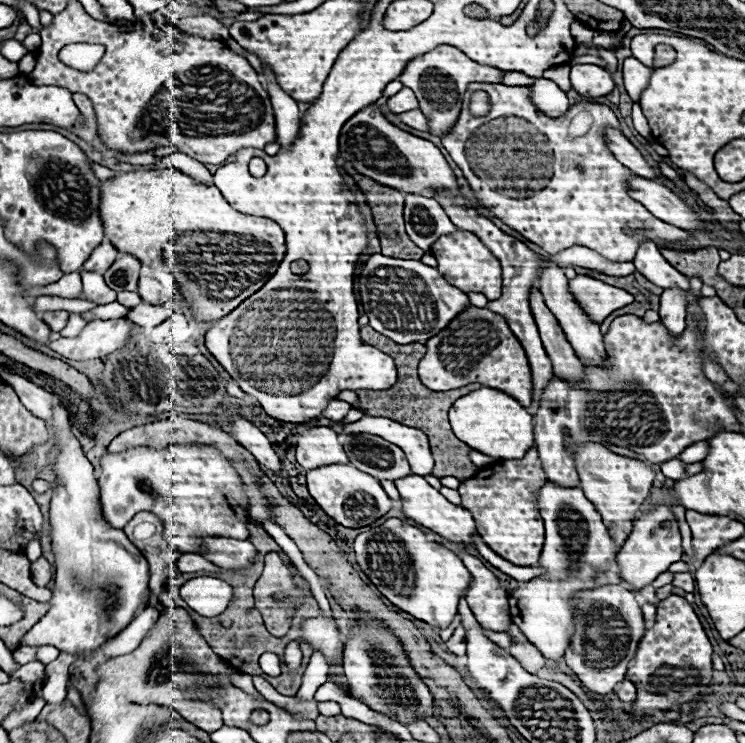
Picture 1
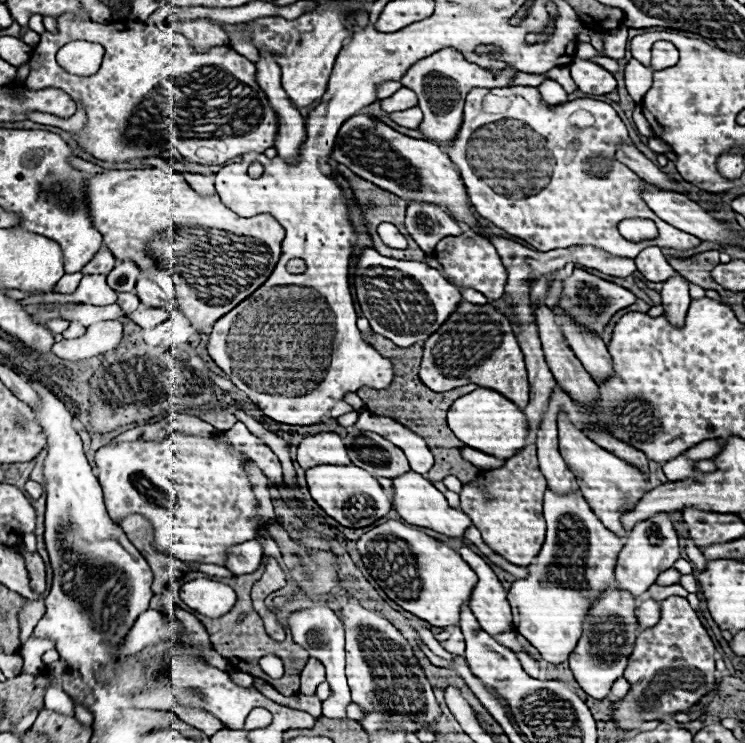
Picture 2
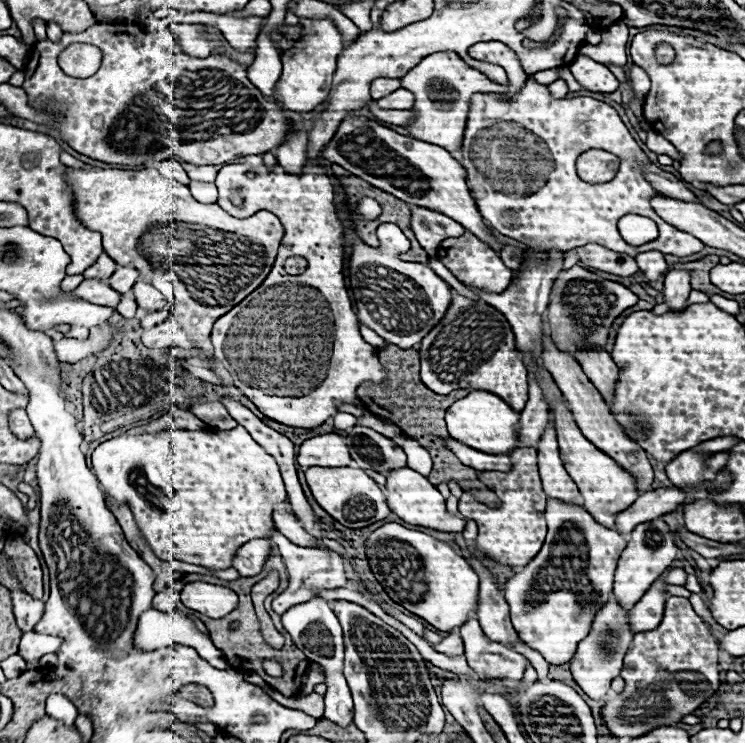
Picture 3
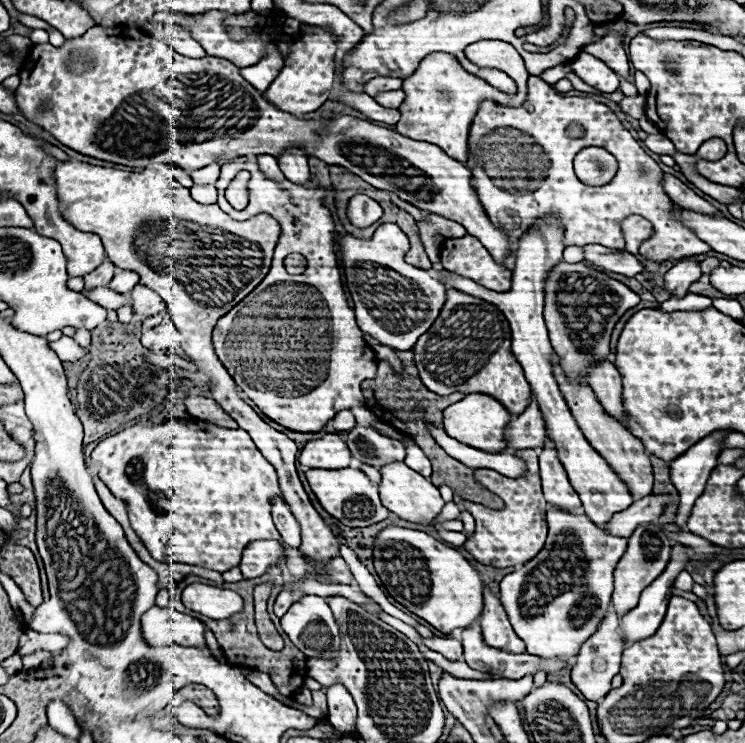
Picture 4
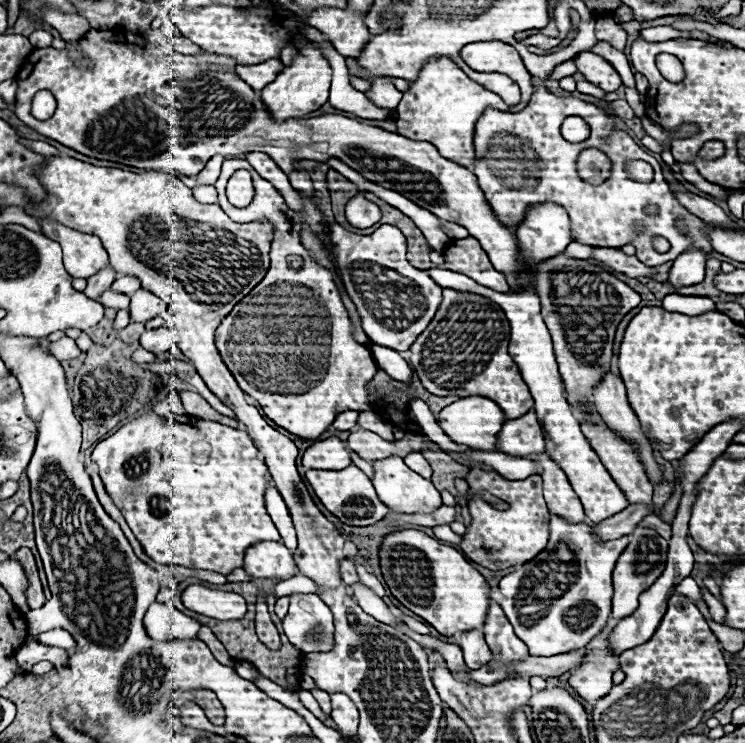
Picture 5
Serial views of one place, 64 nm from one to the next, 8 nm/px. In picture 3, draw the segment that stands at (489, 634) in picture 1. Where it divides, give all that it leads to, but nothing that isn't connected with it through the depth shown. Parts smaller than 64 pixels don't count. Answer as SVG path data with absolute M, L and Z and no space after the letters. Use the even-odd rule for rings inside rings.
M522 642L515 644L514 650L530 660L532 666L537 671L539 681L547 676L550 664L544 660L540 653L532 650Z

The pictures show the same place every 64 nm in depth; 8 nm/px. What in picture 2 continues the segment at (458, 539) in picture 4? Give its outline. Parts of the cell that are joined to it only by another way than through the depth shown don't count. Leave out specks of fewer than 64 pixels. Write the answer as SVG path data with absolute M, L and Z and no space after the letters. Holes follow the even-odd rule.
M466 545L460 548L460 556L470 564L470 568L480 578L472 592L470 608L478 618L482 630L492 636L512 632L514 626L512 626L510 606L506 600L506 590L502 588L492 568Z

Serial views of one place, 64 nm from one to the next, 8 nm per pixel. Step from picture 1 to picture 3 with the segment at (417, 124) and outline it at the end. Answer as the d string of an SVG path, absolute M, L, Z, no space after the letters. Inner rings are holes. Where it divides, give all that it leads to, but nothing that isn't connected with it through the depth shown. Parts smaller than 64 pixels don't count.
M368 100L368 106L366 106L376 120L382 120L382 122L388 122L388 124L408 124L412 122L412 116L414 112L412 110L384 110L384 108L378 108L376 100Z

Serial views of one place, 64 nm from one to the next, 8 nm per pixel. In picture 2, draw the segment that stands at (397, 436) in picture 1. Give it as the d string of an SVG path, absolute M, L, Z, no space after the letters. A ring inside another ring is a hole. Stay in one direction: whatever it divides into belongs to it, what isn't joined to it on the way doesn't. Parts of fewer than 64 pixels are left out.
M364 410L364 412L360 412L358 422L354 424L354 428L378 432L386 440L390 440L392 444L396 444L398 448L402 448L404 454L406 454L406 458L408 458L408 462L410 462L410 468L414 472L420 472L422 476L426 476L428 470L434 464L432 462L432 454L430 454L426 442L418 434L414 434L414 432L406 430L404 426L392 422L390 418L372 416L368 410Z

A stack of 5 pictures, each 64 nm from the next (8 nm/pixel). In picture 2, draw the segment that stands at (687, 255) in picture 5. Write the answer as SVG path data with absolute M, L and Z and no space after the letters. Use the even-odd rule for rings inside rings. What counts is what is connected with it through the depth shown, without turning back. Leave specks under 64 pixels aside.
M676 274L670 280L664 282L662 290L662 306L664 306L664 316L674 324L680 326L684 322L684 314L690 306L690 296L688 296L688 280L684 276Z

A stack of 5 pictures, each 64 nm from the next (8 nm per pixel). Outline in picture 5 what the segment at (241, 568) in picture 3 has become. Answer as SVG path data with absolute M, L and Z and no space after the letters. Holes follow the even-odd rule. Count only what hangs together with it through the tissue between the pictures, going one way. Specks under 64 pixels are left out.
M264 542L256 544L256 548L248 548L244 556L244 570L254 578L278 580L288 580L298 574L290 550L280 542Z

